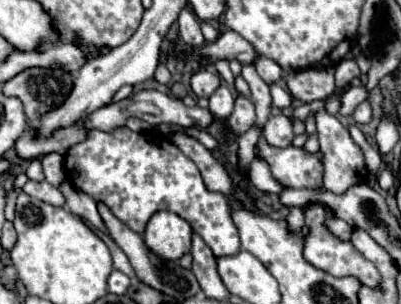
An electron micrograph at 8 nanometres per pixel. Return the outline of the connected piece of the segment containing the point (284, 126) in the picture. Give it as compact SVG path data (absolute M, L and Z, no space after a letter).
M277 115L277 117L269 117L269 121L265 123L263 129L263 139L273 145L273 147L289 147L293 141L293 129L291 129L291 121L285 115Z

